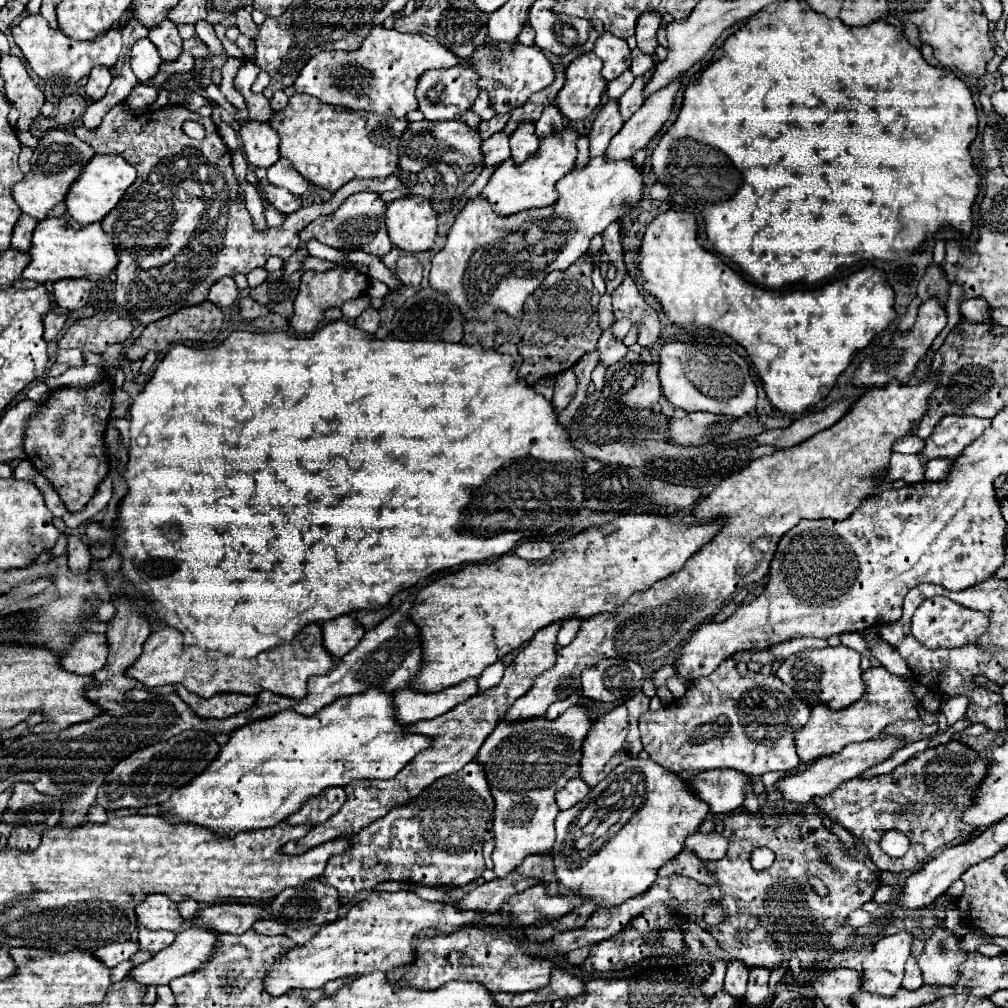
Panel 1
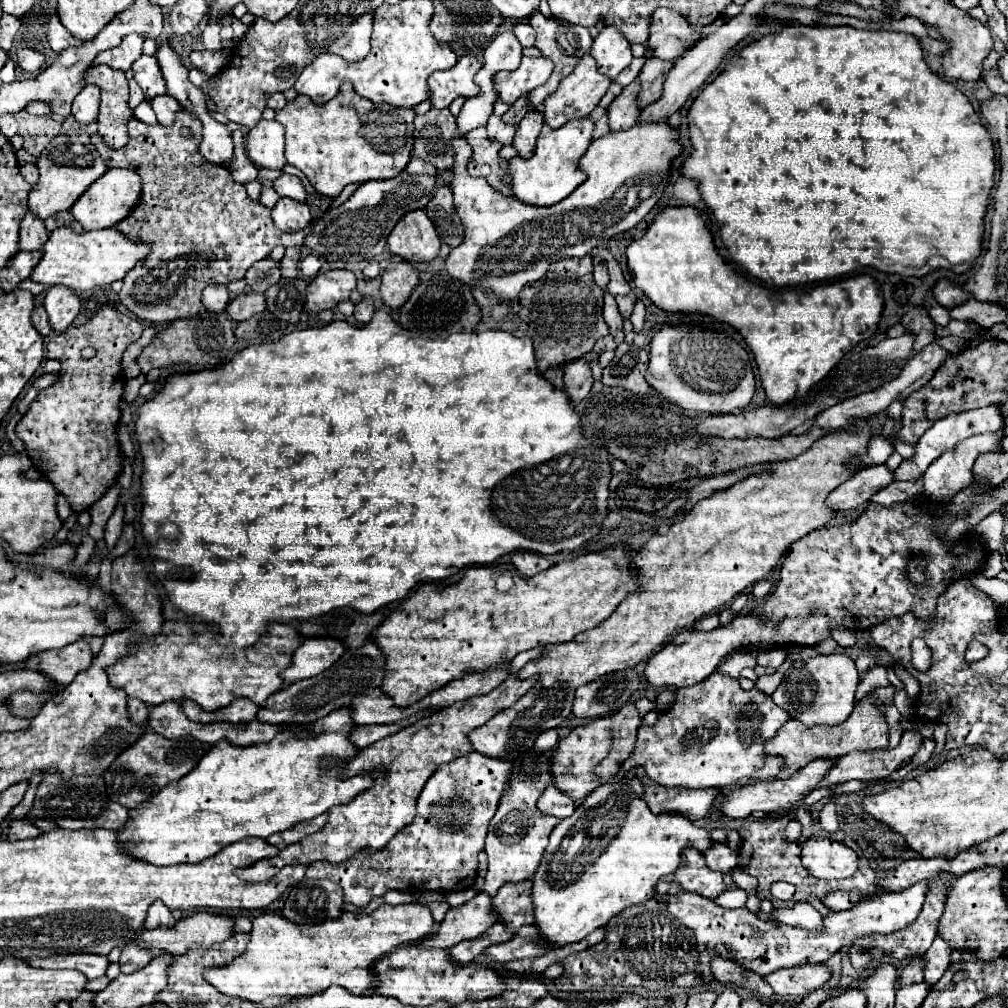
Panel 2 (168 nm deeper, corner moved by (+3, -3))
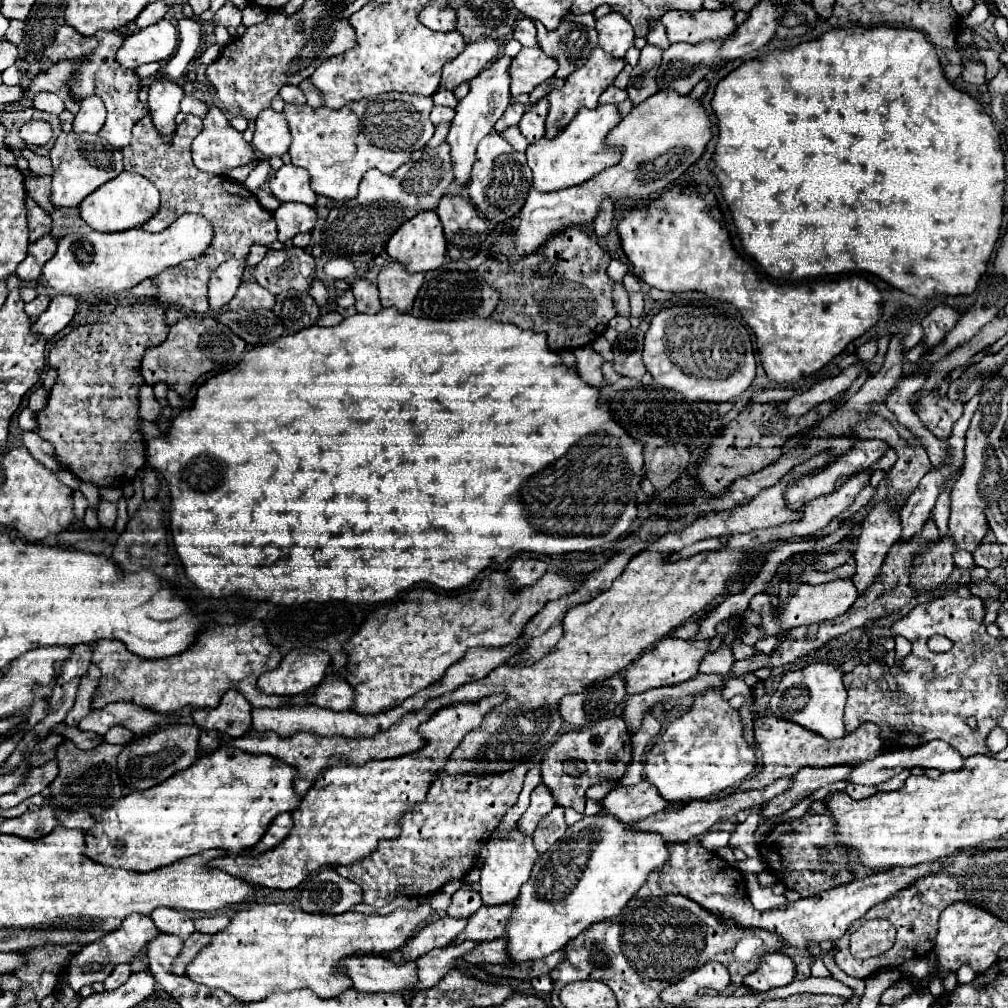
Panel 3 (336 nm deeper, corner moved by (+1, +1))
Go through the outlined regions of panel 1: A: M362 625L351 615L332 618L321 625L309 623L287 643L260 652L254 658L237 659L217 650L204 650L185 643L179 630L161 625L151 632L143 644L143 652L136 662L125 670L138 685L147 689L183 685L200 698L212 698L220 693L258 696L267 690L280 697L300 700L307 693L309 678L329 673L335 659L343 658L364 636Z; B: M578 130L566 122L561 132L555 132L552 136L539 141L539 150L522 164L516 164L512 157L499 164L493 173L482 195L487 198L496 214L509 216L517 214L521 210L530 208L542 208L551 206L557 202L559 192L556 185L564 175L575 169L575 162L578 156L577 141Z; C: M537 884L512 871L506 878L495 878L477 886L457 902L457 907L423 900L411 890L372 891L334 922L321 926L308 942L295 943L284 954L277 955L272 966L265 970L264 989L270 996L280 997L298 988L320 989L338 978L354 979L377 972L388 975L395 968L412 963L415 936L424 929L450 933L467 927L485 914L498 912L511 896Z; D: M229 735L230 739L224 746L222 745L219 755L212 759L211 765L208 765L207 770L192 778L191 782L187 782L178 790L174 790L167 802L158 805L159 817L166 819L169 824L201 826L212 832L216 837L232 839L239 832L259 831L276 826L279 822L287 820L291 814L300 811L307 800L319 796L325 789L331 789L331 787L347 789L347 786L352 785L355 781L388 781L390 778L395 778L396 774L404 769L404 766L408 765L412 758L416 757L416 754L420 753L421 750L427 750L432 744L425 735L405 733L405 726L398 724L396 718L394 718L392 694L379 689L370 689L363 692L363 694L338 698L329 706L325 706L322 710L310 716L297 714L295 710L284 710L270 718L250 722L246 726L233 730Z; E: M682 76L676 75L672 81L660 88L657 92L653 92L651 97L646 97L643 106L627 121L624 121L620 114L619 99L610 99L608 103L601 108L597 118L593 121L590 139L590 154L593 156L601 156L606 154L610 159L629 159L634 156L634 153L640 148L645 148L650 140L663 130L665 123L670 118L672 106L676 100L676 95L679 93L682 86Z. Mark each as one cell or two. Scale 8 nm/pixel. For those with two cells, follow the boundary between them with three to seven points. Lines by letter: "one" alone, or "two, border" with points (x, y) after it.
A: two, border (321, 625), (322, 645), (335, 658)
B: one
C: two, border (457, 908), (478, 911), (482, 915)
D: one
E: two, border (625, 121), (609, 141), (605, 153)

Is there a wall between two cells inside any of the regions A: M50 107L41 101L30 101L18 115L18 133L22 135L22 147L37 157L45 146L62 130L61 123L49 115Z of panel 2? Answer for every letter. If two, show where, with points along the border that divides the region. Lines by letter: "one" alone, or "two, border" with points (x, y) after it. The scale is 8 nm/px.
A: two, border (23, 110), (31, 114), (48, 116)

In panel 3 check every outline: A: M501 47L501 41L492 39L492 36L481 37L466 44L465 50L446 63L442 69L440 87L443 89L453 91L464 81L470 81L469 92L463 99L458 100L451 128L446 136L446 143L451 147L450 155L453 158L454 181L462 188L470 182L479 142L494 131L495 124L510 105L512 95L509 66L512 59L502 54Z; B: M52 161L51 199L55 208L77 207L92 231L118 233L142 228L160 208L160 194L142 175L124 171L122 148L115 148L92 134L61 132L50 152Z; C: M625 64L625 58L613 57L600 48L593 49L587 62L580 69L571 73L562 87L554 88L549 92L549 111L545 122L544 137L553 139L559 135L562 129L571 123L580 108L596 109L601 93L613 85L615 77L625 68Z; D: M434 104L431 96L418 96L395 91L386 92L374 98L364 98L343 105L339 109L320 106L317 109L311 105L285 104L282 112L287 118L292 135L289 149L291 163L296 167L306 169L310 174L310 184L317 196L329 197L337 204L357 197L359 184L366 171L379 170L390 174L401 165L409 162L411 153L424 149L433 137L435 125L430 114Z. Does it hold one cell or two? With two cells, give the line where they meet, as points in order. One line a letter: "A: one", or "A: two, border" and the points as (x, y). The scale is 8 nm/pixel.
A: two, border (501, 52), (493, 62), (469, 80)
B: two, border (123, 171), (93, 190), (80, 203), (78, 208)
C: one
D: one

